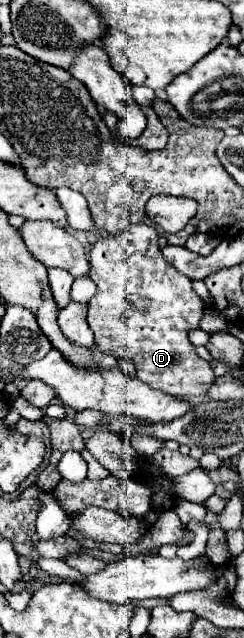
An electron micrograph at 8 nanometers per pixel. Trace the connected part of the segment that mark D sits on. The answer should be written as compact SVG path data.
M136 224L126 232L112 238L98 238L90 252L90 274L98 290L88 302L88 324L94 332L94 342L100 352L112 354L114 358L130 358L136 364L138 378L152 388L160 388L172 396L180 396L190 402L198 402L214 384L214 372L210 364L196 356L194 346L188 340L188 330L198 328L204 314L202 298L192 290L192 280L176 268L172 268L164 256L160 256L158 234L148 224Z

